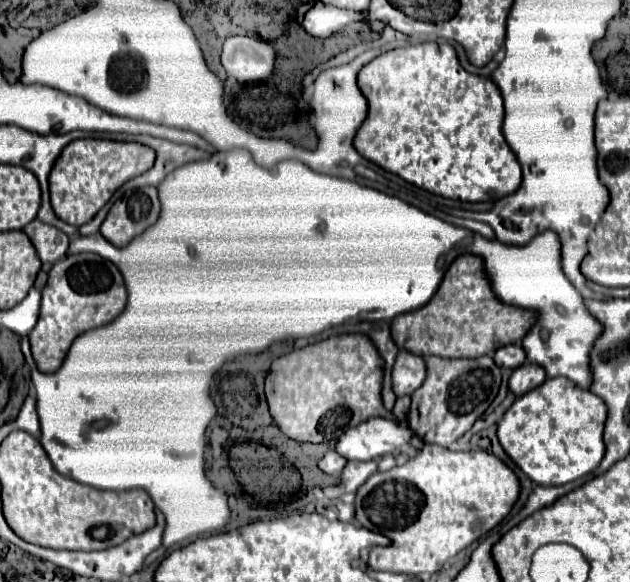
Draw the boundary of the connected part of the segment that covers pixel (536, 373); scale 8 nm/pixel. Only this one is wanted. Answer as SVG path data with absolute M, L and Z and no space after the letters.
M524 363L510 377L510 391L520 397L546 381L546 371L536 363Z

